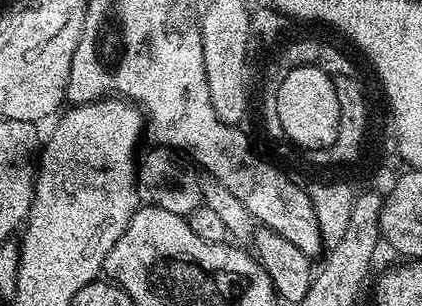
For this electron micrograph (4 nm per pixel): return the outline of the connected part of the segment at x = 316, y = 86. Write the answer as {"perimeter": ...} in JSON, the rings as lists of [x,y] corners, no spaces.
{"perimeter":[[[299,66],[283,78],[278,92],[279,126],[284,139],[308,150],[329,150],[339,134],[339,98],[335,94],[334,77],[315,66]]]}

